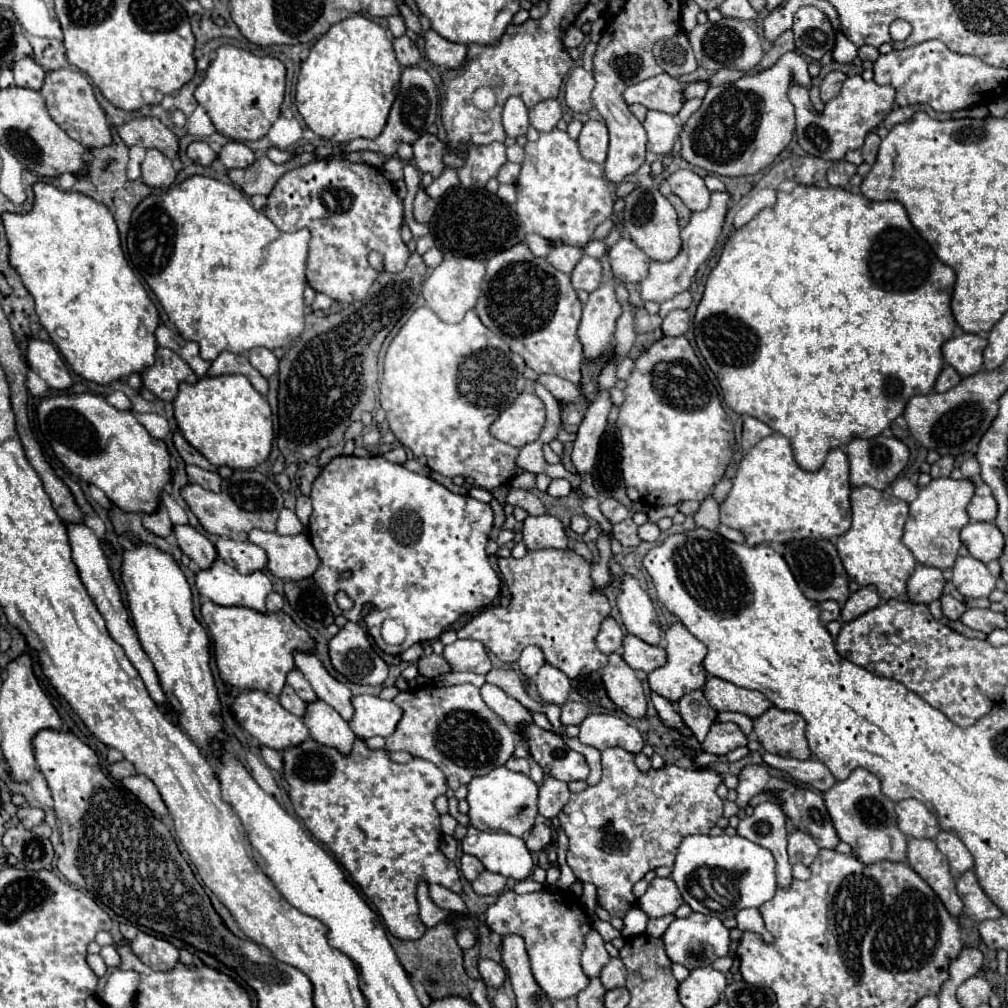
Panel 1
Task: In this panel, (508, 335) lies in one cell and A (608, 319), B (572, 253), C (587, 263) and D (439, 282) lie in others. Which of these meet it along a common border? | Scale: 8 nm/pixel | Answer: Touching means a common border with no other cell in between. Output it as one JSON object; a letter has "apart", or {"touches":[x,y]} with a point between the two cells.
{"A":{"touches":[577,331]},"B":{"touches":[555,267]},"C":{"touches":[572,284]},"D":{"touches":[481,292]}}

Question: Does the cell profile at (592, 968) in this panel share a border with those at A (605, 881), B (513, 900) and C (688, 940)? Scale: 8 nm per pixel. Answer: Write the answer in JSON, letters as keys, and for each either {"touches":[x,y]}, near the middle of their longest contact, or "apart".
{"A":"apart","B":{"touches":[581,955]},"C":"apart"}

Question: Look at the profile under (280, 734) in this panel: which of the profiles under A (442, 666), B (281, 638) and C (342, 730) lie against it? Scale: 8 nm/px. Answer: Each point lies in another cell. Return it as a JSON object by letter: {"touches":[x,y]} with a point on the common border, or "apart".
{"A":"apart","B":{"touches":[262,690]},"C":{"touches":[306,726]}}

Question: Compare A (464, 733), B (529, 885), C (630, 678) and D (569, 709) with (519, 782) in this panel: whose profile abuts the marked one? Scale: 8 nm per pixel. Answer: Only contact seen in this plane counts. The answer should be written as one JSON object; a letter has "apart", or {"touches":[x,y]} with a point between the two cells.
{"A":{"touches":[485,774]},"B":"apart","C":"apart","D":"apart"}

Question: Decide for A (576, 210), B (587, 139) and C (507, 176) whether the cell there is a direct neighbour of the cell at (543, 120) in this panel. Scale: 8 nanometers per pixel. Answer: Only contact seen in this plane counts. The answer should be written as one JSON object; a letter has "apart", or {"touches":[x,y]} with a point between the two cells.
{"A":{"touches":[548,130]},"B":"apart","C":"apart"}

